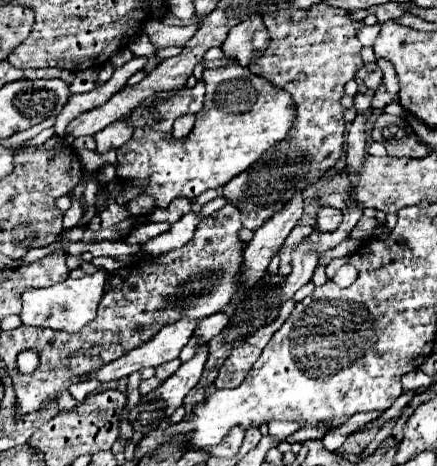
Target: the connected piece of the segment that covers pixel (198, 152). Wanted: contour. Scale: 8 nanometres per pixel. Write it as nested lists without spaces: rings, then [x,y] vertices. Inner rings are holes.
[[[239,63],[203,71],[203,81],[207,87],[205,103],[185,141],[173,139],[171,132],[145,127],[141,139],[131,139],[117,149],[117,179],[129,181],[131,185],[147,181],[143,193],[151,195],[159,209],[165,209],[173,199],[195,199],[211,187],[223,187],[283,141],[291,129],[295,107],[289,93],[273,87],[263,77],[243,73]],[[223,107],[251,109],[247,113],[229,113]]]

